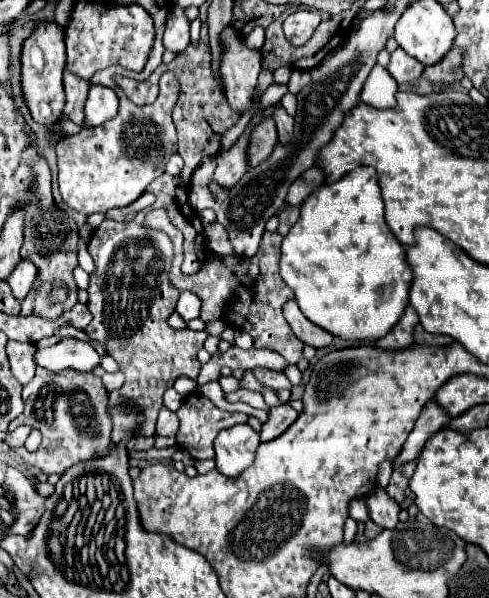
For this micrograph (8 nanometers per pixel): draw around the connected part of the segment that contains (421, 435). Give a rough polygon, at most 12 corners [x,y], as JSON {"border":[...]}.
{"border":[[429,400],[391,466],[417,458],[423,442],[451,422]]}

